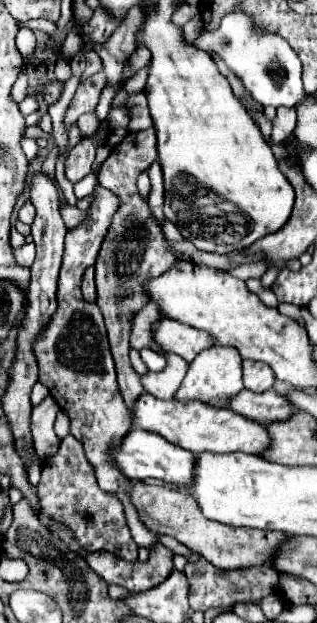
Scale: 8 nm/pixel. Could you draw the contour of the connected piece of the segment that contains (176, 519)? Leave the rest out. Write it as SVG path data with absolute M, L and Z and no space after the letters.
M135 480L129 486L129 494L131 494L131 502L139 510L143 524L153 534L159 534L159 536L165 534L165 536L179 540L189 550L197 552L199 556L203 556L207 562L211 562L215 568L221 568L221 570L241 570L241 568L271 564L279 544L291 538L283 532L233 528L233 526L209 520L199 510L199 504L195 502L195 498L189 498L189 494L183 494L169 486L147 486Z

